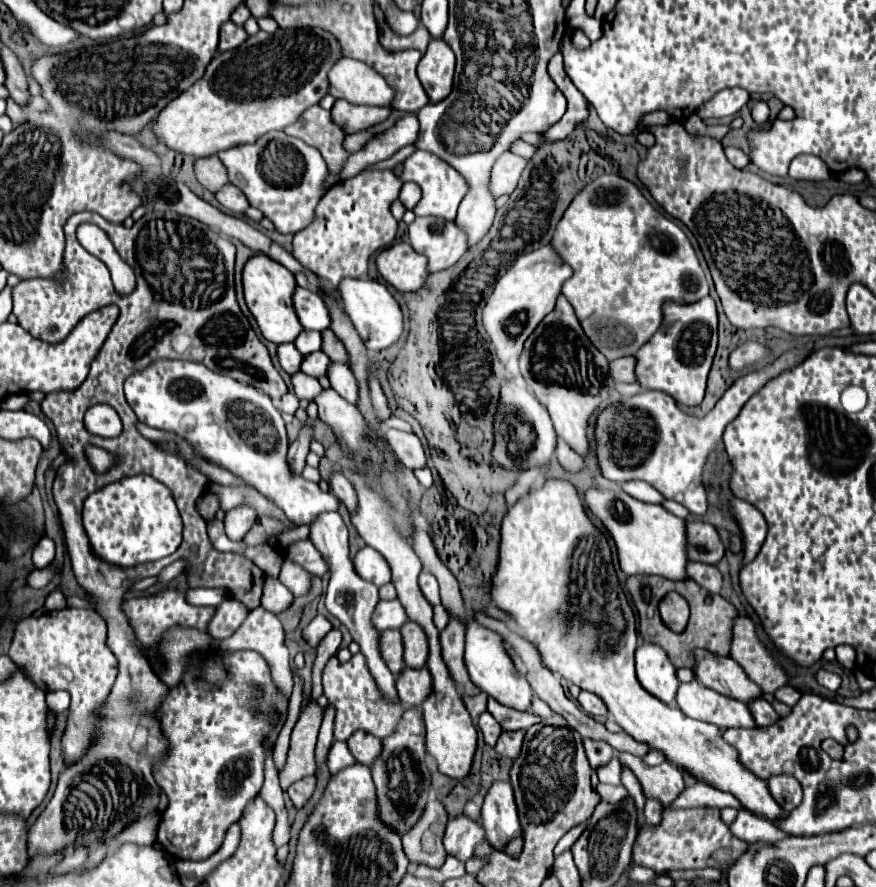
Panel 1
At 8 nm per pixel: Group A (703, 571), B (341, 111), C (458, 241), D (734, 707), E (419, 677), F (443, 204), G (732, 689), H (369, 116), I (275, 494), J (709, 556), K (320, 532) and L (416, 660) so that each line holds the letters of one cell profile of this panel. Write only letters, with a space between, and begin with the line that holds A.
A
B H
C
D
E
F
G
I
J
K
L

